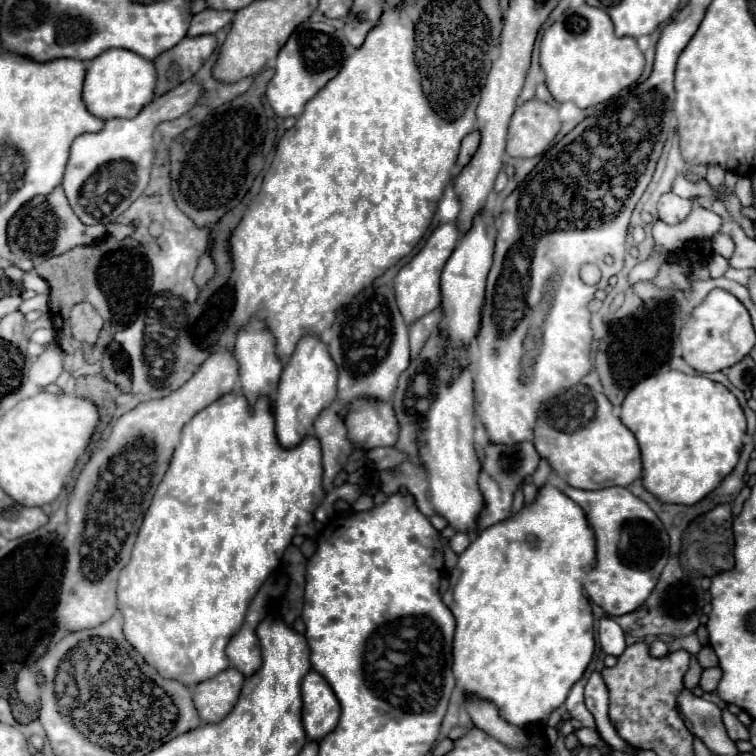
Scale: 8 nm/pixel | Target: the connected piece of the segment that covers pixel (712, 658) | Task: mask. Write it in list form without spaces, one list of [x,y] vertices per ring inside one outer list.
[[[704,647],[698,655],[698,661],[702,667],[716,667],[718,665],[718,659],[716,659],[716,653],[712,651],[712,647]]]

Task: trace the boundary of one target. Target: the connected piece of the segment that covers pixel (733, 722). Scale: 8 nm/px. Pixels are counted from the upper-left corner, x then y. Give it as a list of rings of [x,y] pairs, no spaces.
[[[736,715],[724,717],[724,725],[726,725],[728,737],[730,737],[732,741],[748,741],[748,739],[750,739],[748,729],[746,729],[738,719],[736,719]]]

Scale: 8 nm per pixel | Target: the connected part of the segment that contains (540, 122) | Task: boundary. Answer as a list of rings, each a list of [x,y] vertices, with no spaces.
[[[530,99],[512,115],[506,153],[512,157],[542,155],[550,149],[560,127],[562,121],[558,119],[556,107],[538,99]]]

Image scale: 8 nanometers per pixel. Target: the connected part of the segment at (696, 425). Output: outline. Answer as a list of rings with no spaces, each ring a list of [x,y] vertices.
[[[680,333],[671,351],[670,363],[665,363],[654,372],[652,377],[643,379],[626,395],[622,403],[620,419],[622,423],[634,433],[642,451],[642,465],[644,465],[644,487],[656,495],[664,503],[680,503],[680,505],[694,505],[704,499],[710,491],[714,491],[726,475],[738,463],[742,439],[746,433],[746,417],[738,403],[738,399],[722,385],[704,375],[708,373],[684,373],[680,369],[672,369],[672,361],[682,357],[682,343]]]

